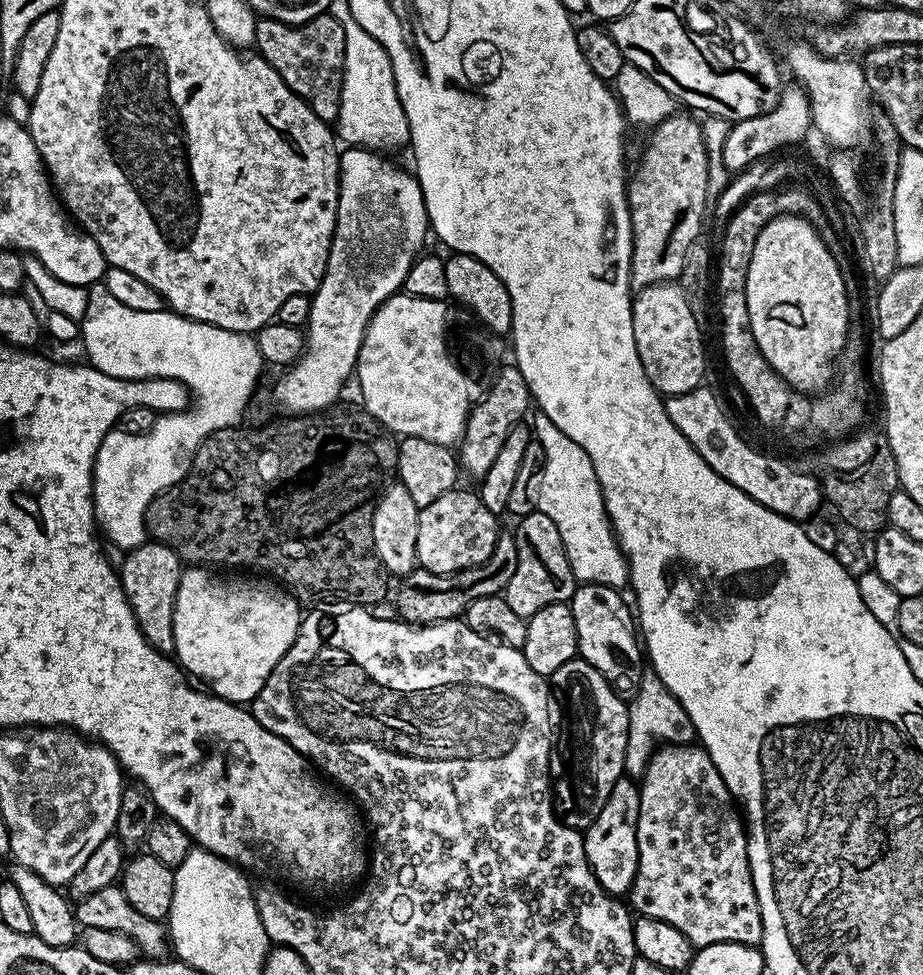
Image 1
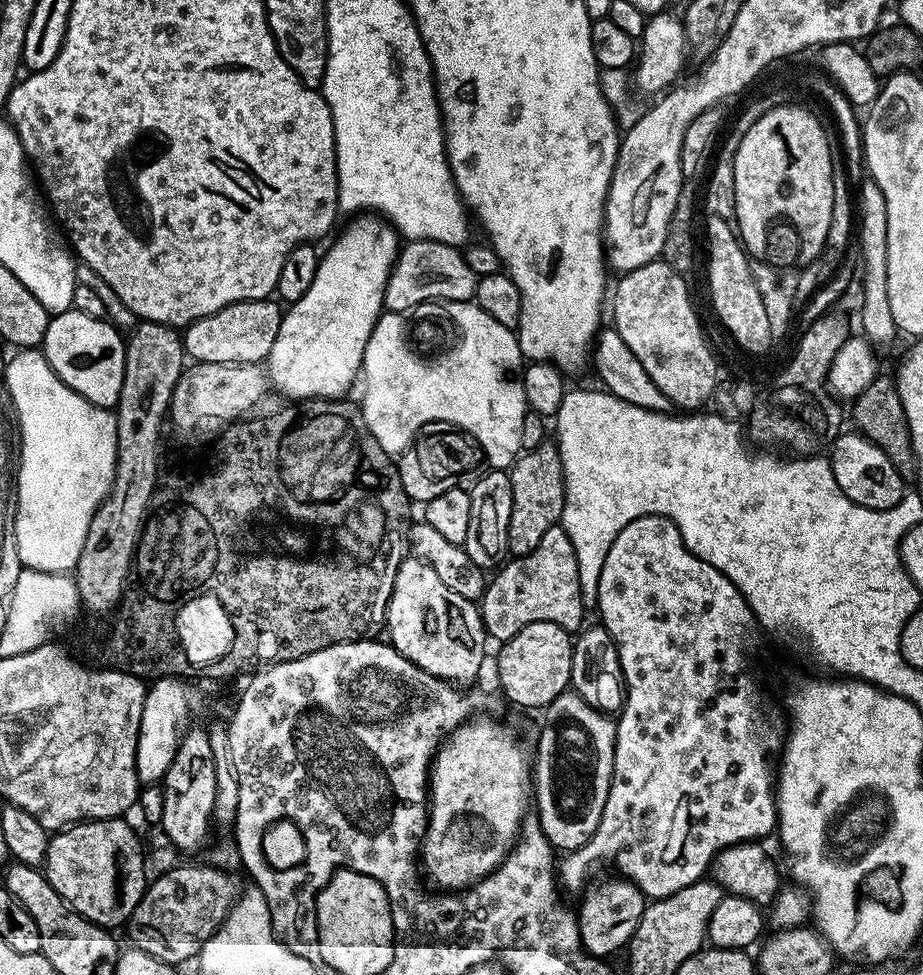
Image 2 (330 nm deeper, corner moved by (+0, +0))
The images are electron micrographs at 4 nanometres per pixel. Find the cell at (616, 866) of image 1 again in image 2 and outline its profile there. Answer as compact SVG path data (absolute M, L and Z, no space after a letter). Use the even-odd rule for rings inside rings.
M615 879L604 880L601 884L593 883L583 893L584 901L581 902L580 908L578 907L580 943L588 955L597 958L608 958L611 952L616 952L619 948L621 951L627 945L634 930L638 930L638 922L646 907L644 893L631 880Z

